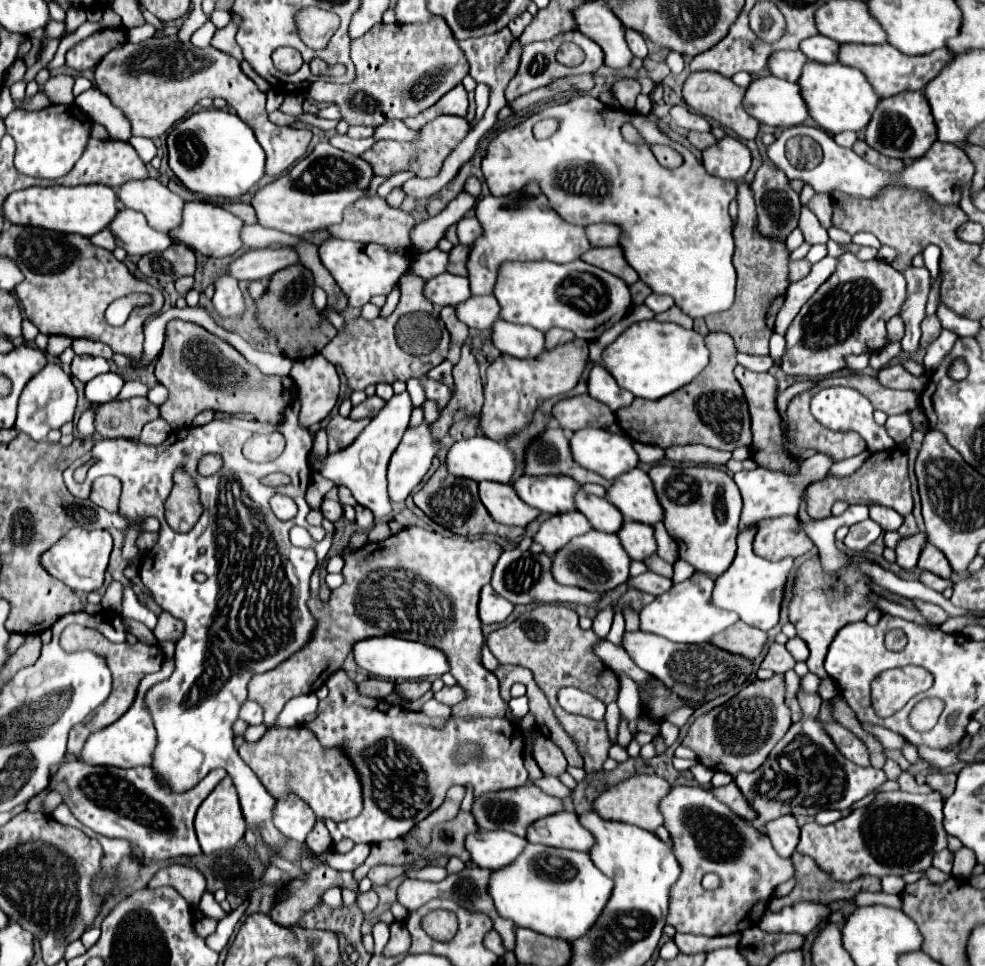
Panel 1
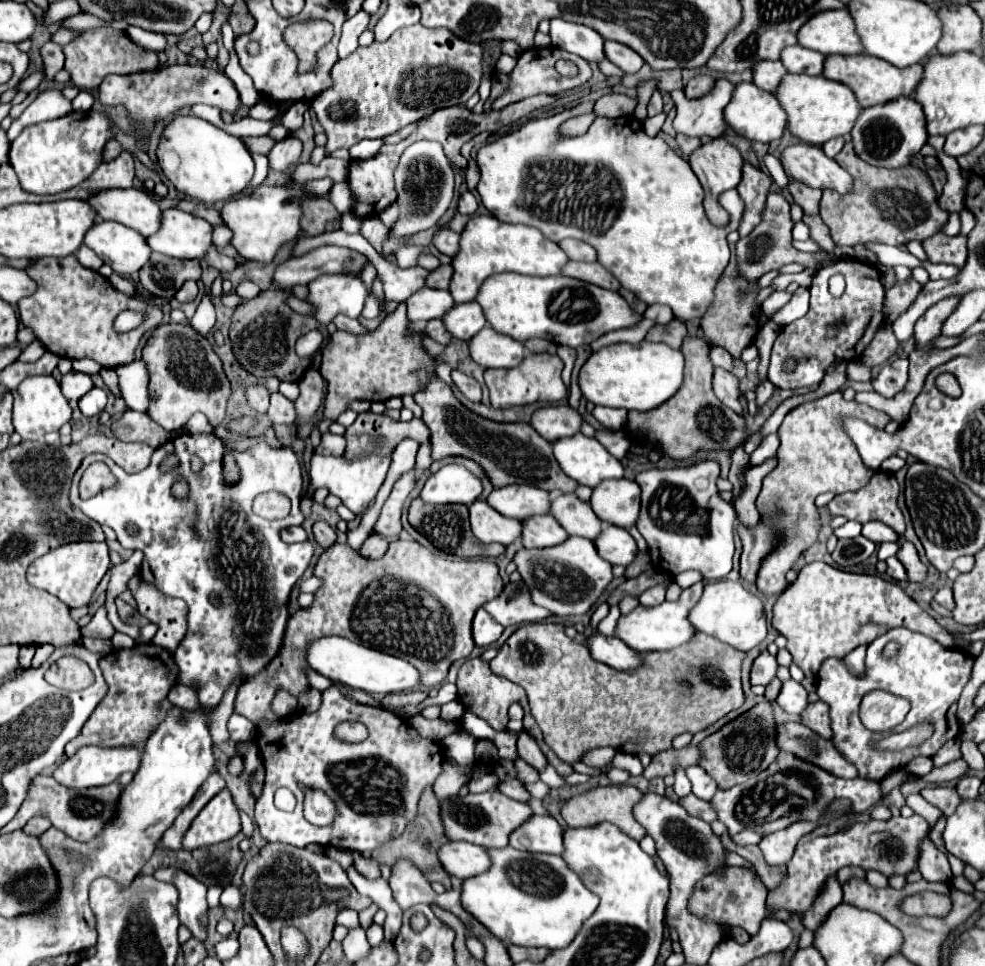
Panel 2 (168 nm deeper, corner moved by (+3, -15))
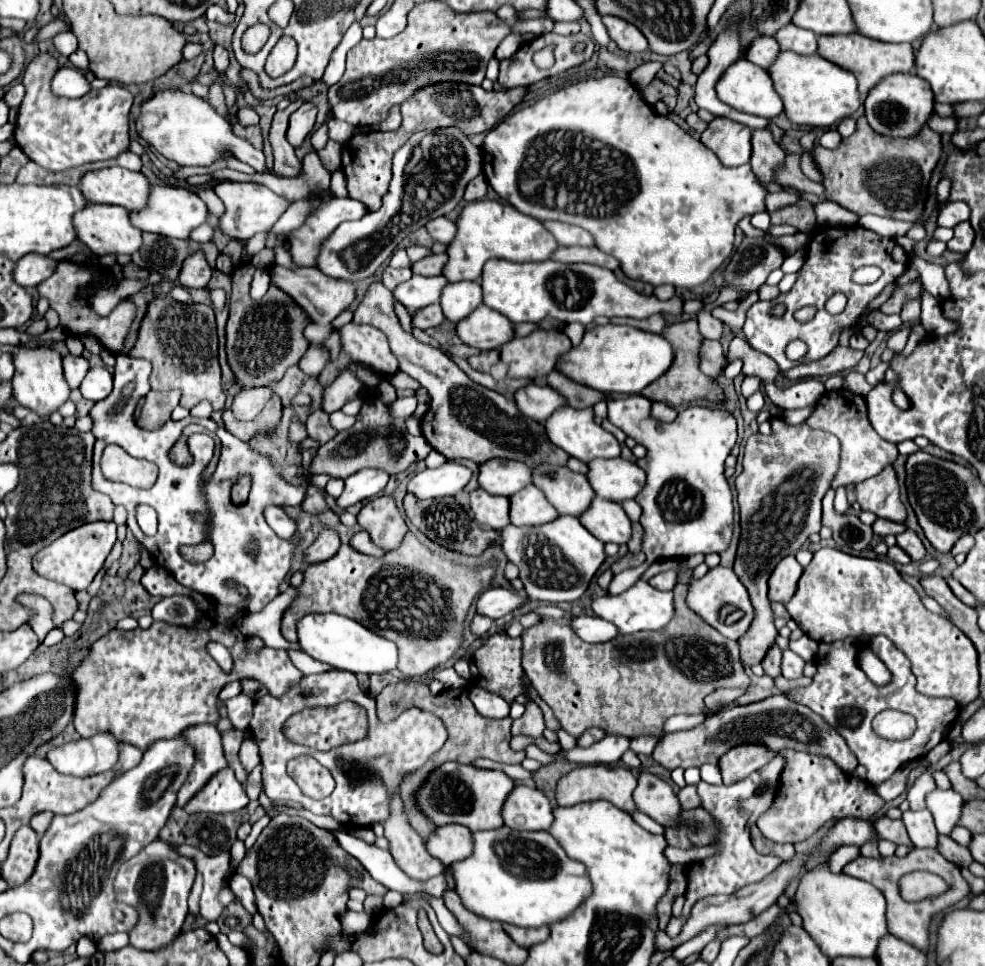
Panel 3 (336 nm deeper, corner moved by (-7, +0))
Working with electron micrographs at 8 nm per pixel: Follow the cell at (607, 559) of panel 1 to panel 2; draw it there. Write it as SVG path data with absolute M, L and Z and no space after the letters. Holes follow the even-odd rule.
M571 537L559 547L535 551L521 549L513 561L517 563L517 571L521 573L523 581L531 587L531 597L535 603L547 607L559 617L587 613L613 581L613 565L599 555L591 539L583 537Z

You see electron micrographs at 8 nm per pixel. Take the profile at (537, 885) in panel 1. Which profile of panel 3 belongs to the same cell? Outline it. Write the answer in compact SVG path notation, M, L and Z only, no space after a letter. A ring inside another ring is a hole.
M495 828L495 830L481 830L473 832L473 852L451 866L453 880L457 894L463 906L469 912L475 912L481 918L507 922L521 928L537 928L541 924L553 924L563 920L591 894L589 876L581 862L569 860L565 850L549 836L549 832L517 832L511 828Z

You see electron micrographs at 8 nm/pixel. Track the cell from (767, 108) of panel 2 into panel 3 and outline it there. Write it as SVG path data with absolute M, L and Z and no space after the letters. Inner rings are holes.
M739 58L735 64L731 64L731 68L727 68L723 72L723 76L717 80L717 98L725 104L729 104L731 108L739 110L739 112L747 112L747 114L757 114L757 116L765 116L765 118L775 118L777 114L783 112L783 104L781 98L777 96L777 92L773 90L773 82L767 76L767 70L763 70L761 66L751 64L745 58Z

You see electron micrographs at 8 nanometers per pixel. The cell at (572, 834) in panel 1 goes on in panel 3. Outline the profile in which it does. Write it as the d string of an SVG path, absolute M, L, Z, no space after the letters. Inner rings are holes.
M517 784L501 810L505 826L513 830L547 830L553 824L553 810L543 792Z

